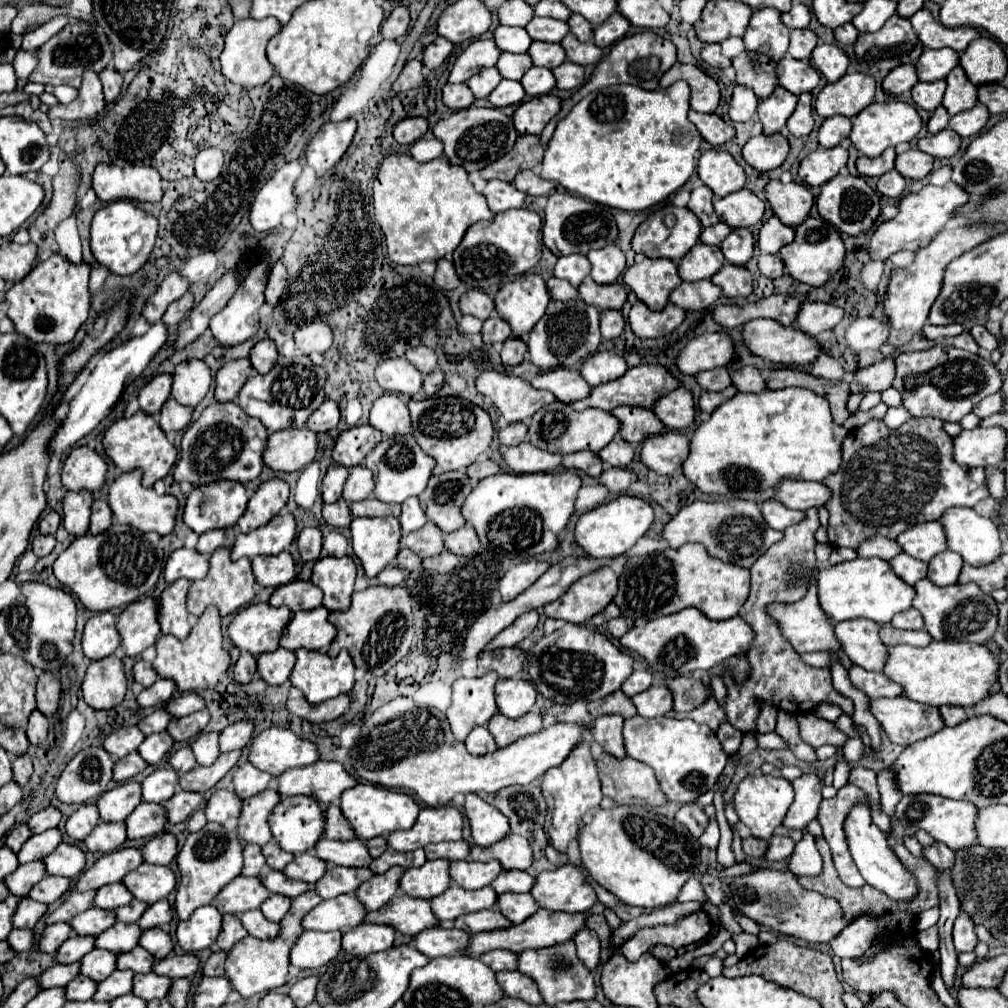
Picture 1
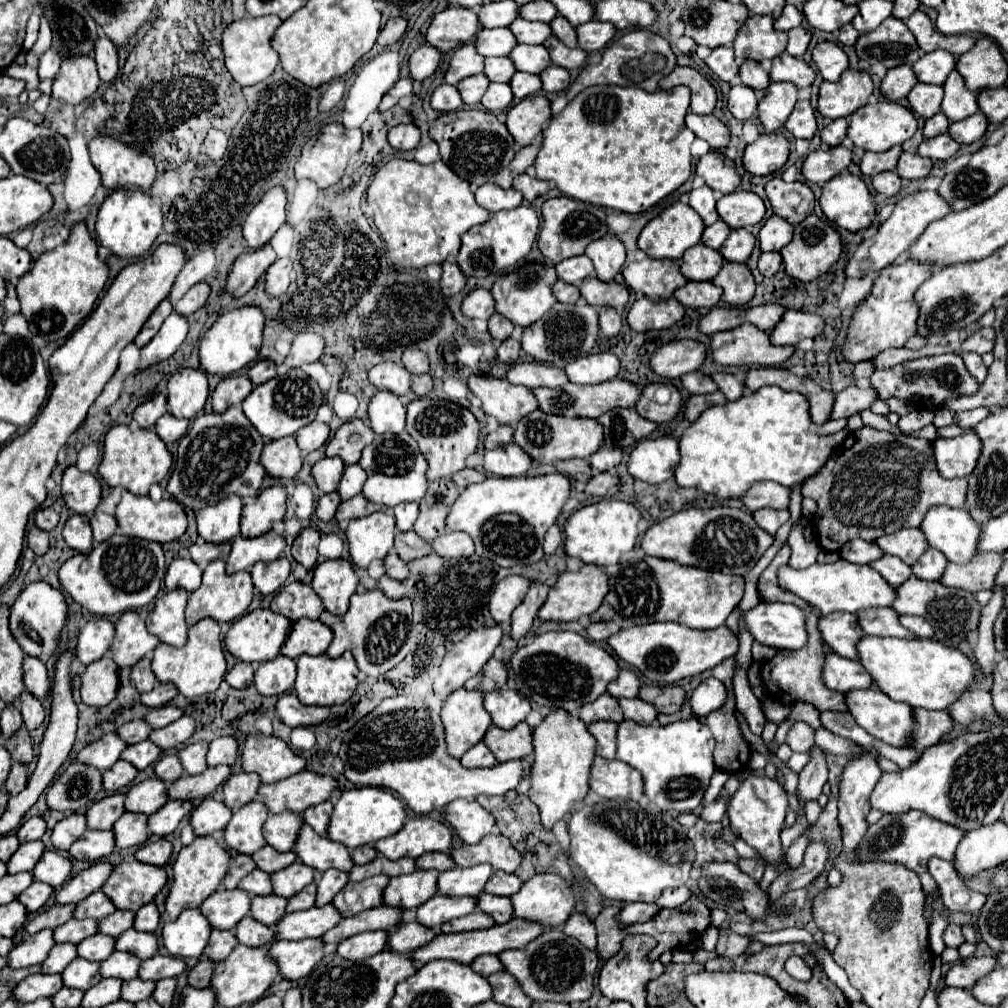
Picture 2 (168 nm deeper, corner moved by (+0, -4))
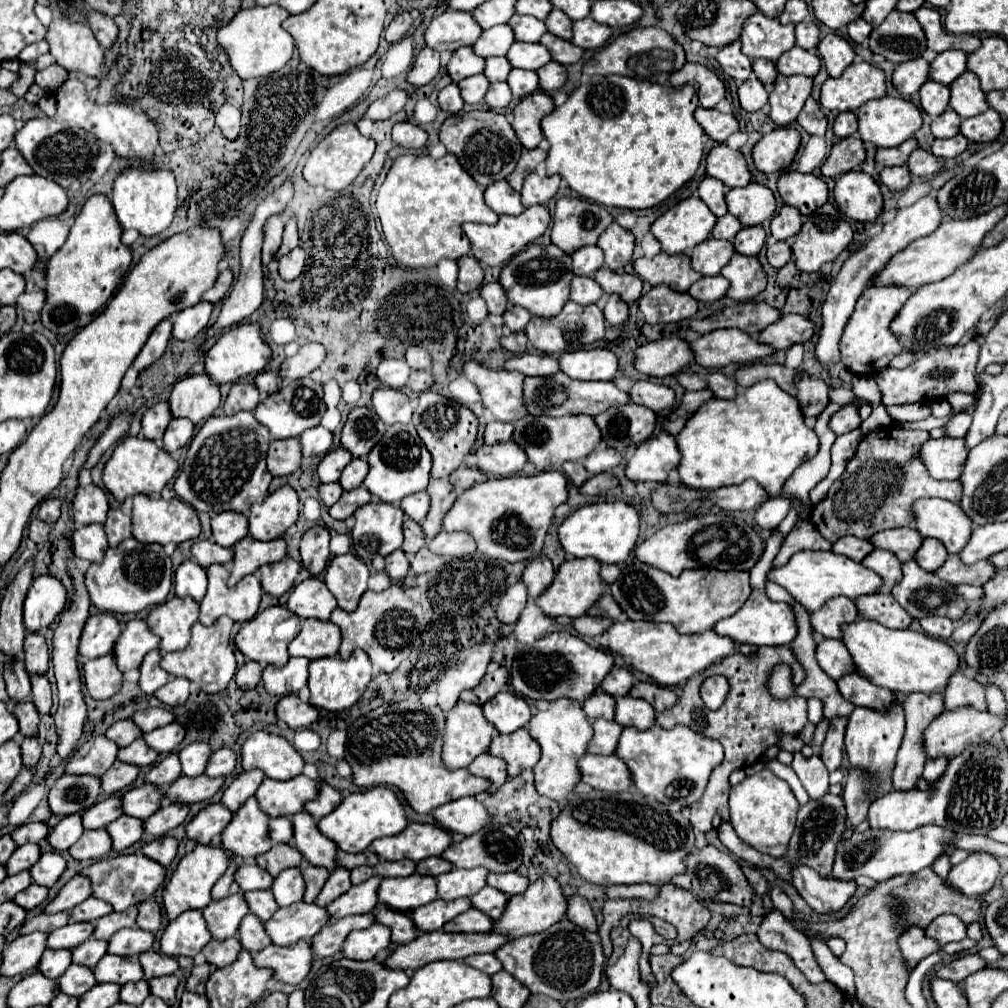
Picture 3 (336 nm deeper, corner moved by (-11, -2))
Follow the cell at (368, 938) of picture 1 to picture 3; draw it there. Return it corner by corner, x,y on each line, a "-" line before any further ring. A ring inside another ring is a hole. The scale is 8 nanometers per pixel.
377,924
369,930
357,930
349,934
343,946
343,954
351,960
373,960
391,942
391,930
383,924

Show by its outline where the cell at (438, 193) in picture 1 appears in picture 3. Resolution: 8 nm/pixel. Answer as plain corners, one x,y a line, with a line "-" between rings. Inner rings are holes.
445,154
439,160
429,156
397,158
377,192
377,212
393,256
409,268
431,268
441,260
437,272
449,286
455,286
457,280
455,260
469,254
469,238
465,238
461,224
495,224
499,220
499,216
485,204
477,182
465,174
453,154

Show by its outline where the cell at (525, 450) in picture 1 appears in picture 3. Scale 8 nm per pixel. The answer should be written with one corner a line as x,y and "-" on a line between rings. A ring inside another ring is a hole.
513,440
493,446
483,444
477,450
477,458
479,458
477,466
487,476
513,476
519,474
527,464
525,450
521,450
521,446
517,446
517,442

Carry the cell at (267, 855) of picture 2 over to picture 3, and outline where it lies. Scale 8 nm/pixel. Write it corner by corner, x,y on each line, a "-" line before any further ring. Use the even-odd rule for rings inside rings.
275,844
269,852
257,856
257,864
271,876
277,876
285,868
299,866
303,860
301,852
291,844

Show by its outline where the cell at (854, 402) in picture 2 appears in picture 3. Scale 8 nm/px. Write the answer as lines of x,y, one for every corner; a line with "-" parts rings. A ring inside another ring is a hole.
849,402
849,404
845,404
843,408
839,408
839,410
831,416
831,420
829,420
831,430
833,430
835,434
845,434
845,432
849,432
849,430
853,430
853,428
859,428
859,424
861,424
859,408
861,408
859,402

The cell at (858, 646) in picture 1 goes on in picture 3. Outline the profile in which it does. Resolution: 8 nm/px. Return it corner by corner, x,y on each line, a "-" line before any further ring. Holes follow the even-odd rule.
833,598
821,610
811,614
811,626
825,638
843,640
843,626
857,620
857,606
849,598

